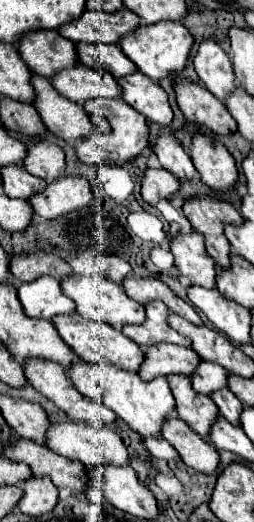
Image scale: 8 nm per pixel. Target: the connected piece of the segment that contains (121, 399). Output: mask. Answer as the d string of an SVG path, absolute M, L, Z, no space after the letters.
M78 363L78 365L72 365L66 371L66 375L72 379L74 387L84 397L104 403L120 419L124 419L132 431L136 431L142 437L160 437L162 423L174 411L174 397L164 377L156 377L156 381L142 381L138 373L116 369L116 365L108 365L108 363L104 365Z

